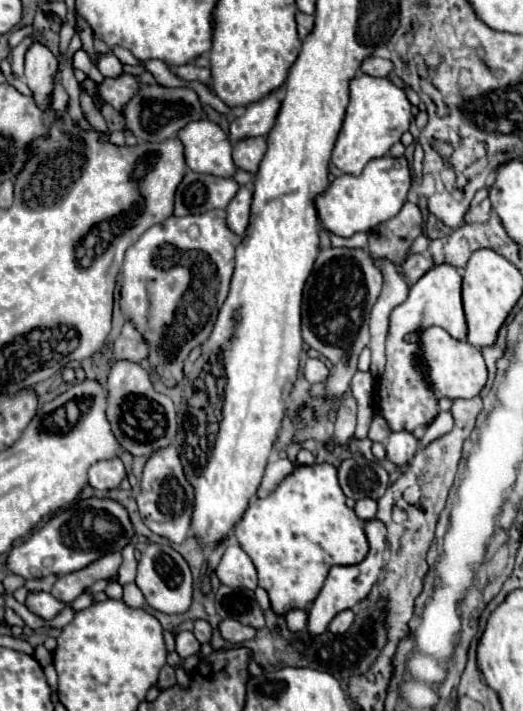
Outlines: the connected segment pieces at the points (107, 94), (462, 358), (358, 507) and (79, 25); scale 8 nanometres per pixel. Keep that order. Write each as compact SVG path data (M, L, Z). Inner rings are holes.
M122 73L122 75L114 77L114 79L106 77L100 85L96 81L92 81L90 77L86 77L80 83L80 91L86 91L94 99L94 105L98 109L102 107L102 103L108 103L116 111L122 113L124 107L138 95L140 81L132 73Z
M426 327L422 331L412 331L404 337L408 343L418 345L416 361L420 367L420 373L424 377L424 383L438 395L438 397L448 397L448 399L470 399L476 397L488 377L484 359L480 349L474 345L450 337L442 327Z
M360 499L360 501L356 501L354 511L362 521L370 521L376 517L376 501L374 499Z
M74 13L74 17L76 17L76 25L74 25L74 29L78 31L78 35L80 35L80 39L82 39L82 49L90 55L90 59L92 59L92 63L94 63L94 47L92 47L94 33L92 33L90 25L88 25L78 13Z

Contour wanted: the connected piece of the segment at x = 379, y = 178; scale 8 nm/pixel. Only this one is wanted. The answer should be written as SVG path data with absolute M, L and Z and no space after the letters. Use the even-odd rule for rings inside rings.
M390 155L370 161L364 171L356 175L342 175L336 177L328 189L314 199L314 207L318 213L320 223L326 231L352 237L358 231L372 231L378 223L392 219L406 201L410 189L410 169L406 159L392 159Z

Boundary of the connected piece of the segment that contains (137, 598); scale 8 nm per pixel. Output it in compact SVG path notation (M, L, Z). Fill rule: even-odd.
M128 583L128 585L124 585L124 595L122 595L122 601L128 605L128 607L134 607L134 609L138 609L138 607L144 607L144 595L140 593L140 589L134 585L134 583Z

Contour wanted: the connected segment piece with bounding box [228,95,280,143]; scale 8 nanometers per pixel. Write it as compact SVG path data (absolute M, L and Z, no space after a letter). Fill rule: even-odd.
M268 95L262 101L248 105L244 115L230 123L228 139L232 143L236 143L236 141L242 141L242 139L248 139L248 137L268 135L274 121L276 121L278 109L280 109L280 103L274 95Z

